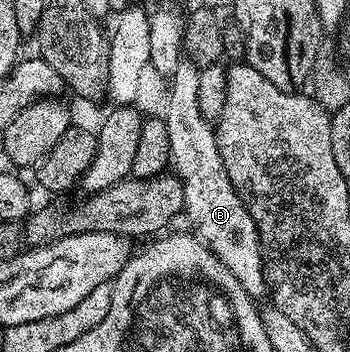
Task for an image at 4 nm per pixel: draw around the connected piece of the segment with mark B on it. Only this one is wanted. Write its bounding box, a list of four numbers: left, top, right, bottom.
[165,58,269,298]

